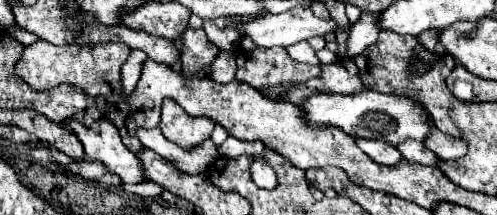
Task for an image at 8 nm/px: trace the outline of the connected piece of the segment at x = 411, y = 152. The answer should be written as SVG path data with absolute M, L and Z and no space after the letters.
M405 141L405 145L397 145L397 149L401 151L401 155L403 155L407 161L413 161L413 163L437 167L437 165L443 161L437 153L433 153L431 149L427 149L427 147L421 145L421 143L415 143L415 141Z

